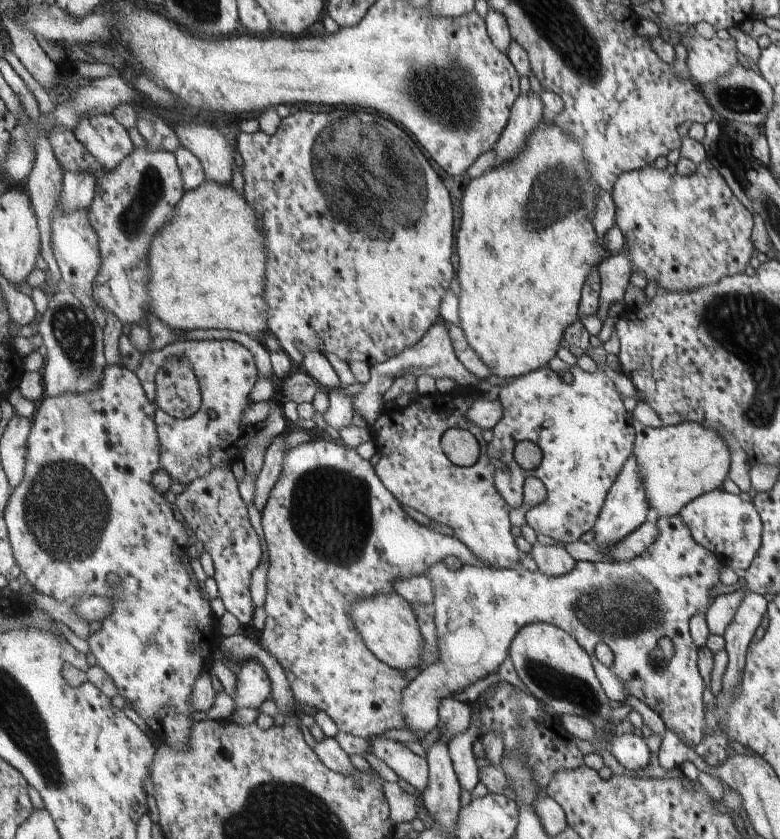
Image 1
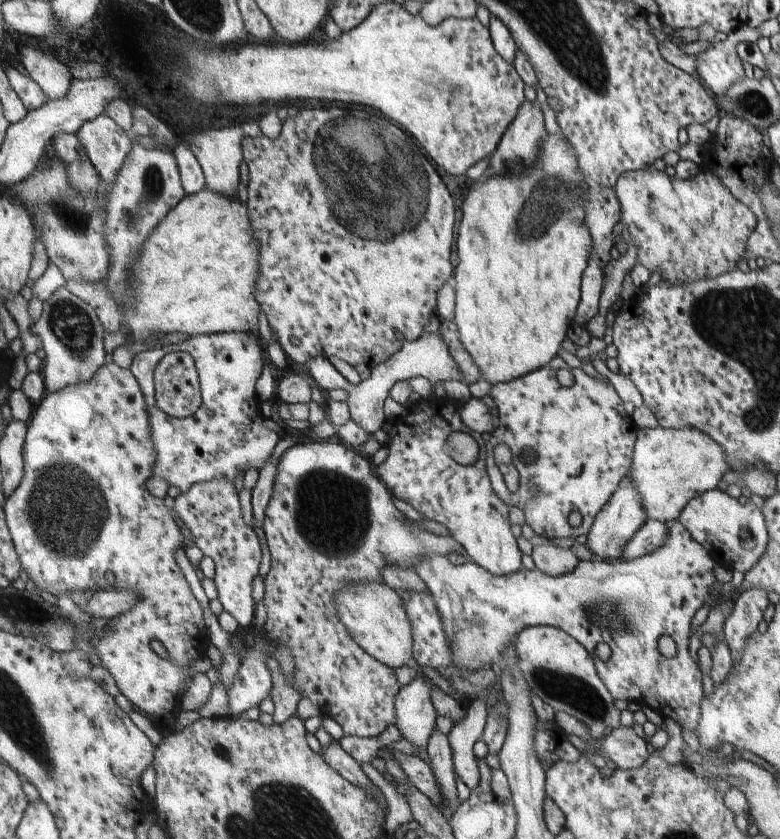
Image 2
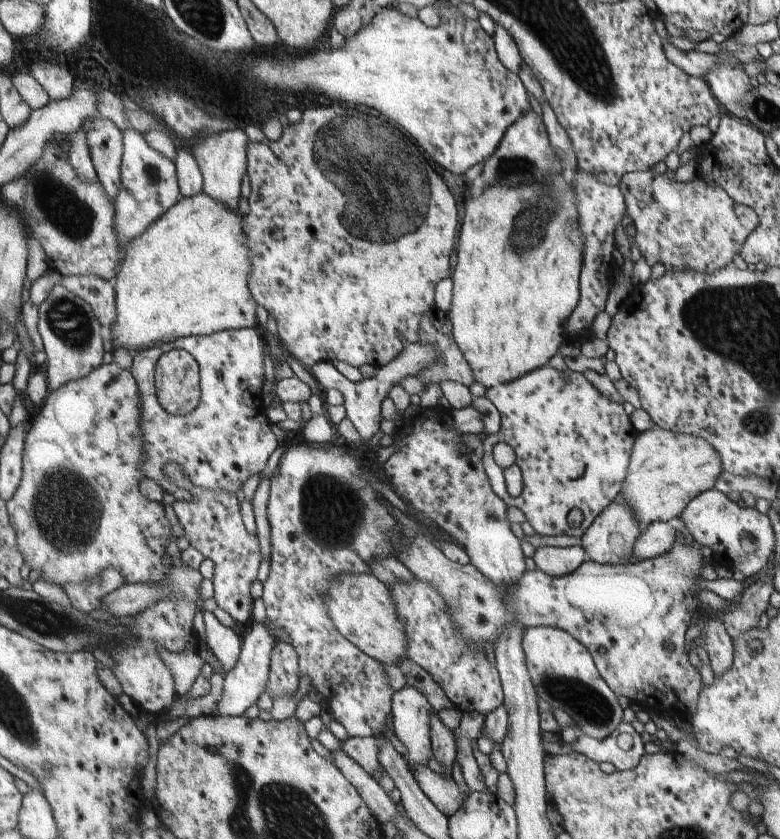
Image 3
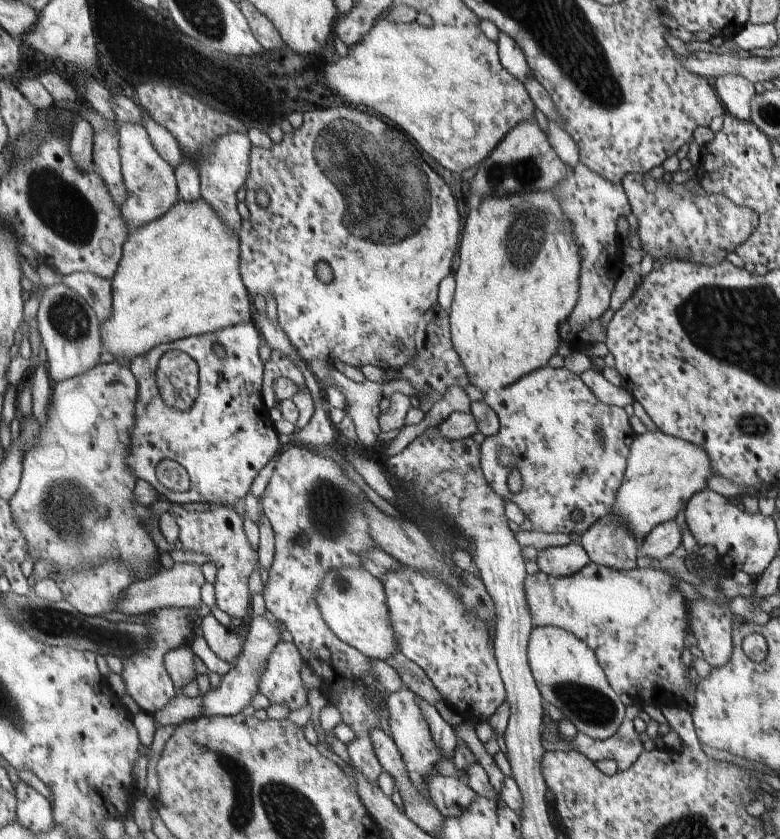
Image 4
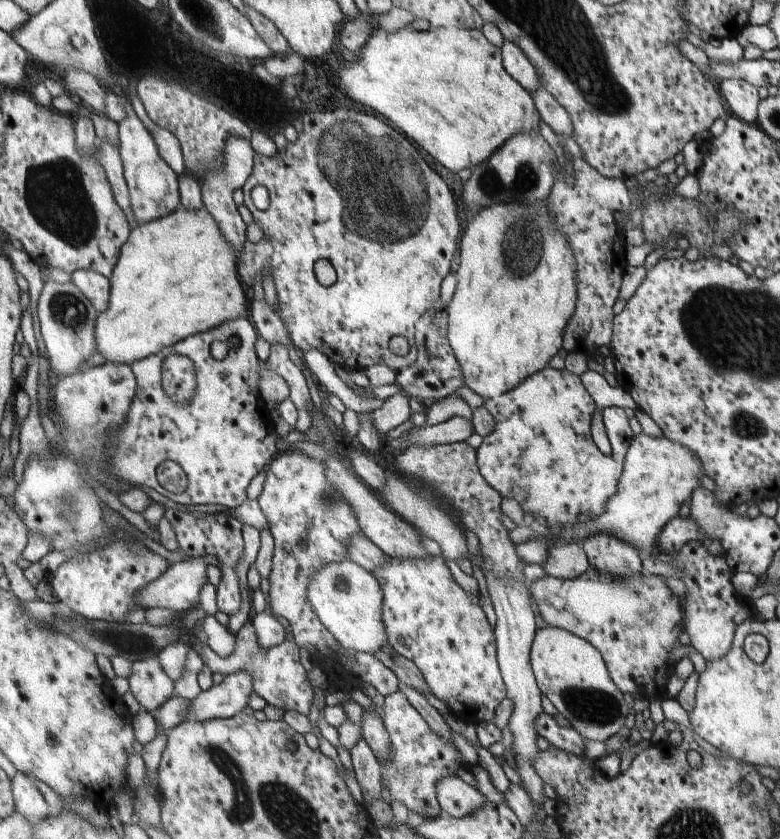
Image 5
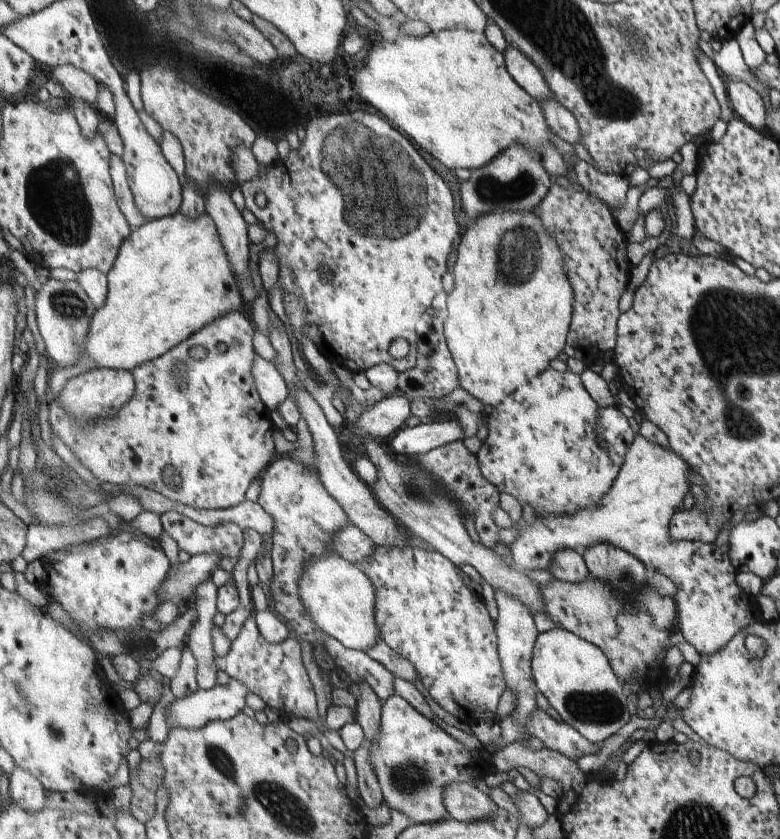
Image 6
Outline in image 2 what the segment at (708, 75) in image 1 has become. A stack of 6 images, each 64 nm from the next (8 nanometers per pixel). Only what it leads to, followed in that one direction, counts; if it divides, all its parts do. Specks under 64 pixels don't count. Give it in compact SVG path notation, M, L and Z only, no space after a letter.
M744 25L730 33L726 40L712 40L712 46L697 56L697 78L711 94L724 95L729 87L734 87L745 78L742 60L738 57L736 46L745 40L759 38L757 28Z

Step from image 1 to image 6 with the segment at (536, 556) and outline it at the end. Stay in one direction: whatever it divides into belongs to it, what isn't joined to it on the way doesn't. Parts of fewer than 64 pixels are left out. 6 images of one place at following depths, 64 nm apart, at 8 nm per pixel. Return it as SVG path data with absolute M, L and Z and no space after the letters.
M570 549L556 554L556 560L553 560L548 570L557 580L571 584L582 583L589 574L582 551Z

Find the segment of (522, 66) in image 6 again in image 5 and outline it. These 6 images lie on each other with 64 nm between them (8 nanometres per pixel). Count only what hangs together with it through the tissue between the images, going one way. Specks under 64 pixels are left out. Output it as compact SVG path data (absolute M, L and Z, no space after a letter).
M504 40L502 54L504 69L506 69L507 73L514 77L528 93L532 94L542 86L535 66L528 61L523 50L516 44Z

